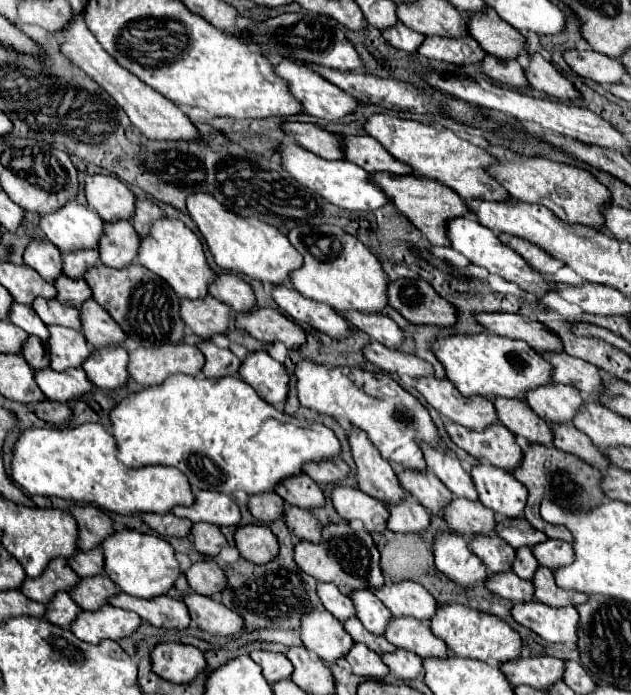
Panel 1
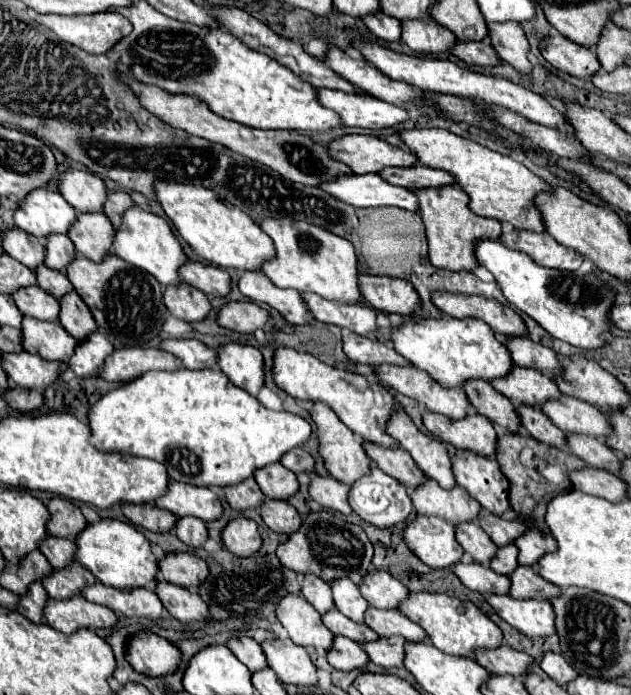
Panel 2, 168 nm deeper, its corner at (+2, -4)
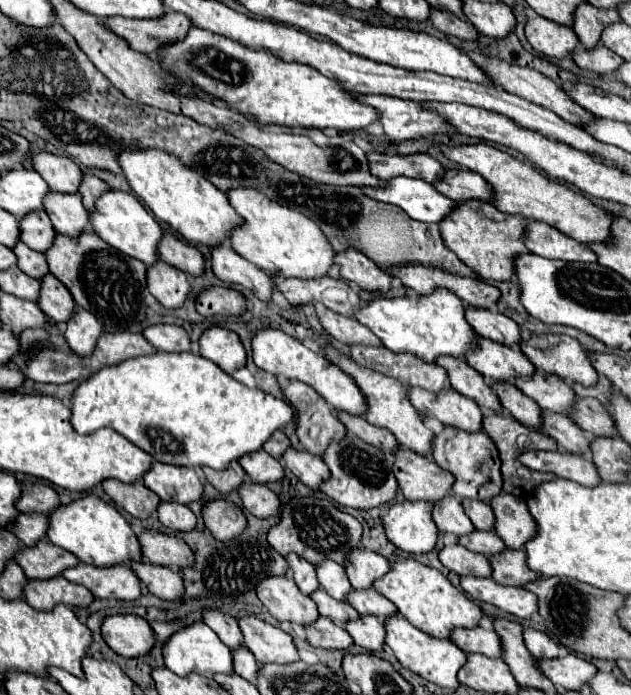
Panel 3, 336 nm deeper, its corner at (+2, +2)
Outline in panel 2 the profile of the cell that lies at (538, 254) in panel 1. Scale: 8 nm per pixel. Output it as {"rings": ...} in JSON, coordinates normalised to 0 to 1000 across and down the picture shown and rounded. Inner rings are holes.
{"rings":[[[813,332],[807,338],[794,338],[794,347],[826,364],[835,364],[848,378],[873,387],[911,390],[924,378],[924,367],[892,355],[870,335],[845,335],[845,332]]]}

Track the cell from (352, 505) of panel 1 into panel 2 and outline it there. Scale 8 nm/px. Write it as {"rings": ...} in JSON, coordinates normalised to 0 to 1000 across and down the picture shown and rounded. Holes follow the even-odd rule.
{"rings":[[[487,681],[490,686],[490,712],[512,727],[515,732],[537,735],[544,741],[556,741],[556,729],[550,724],[550,698],[537,695],[525,683],[502,683],[502,681]]]}

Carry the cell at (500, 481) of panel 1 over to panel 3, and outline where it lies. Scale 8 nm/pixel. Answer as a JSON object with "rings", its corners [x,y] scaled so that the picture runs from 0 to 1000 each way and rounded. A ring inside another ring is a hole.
{"rings":[[[705,614],[699,626],[689,626],[686,635],[686,663],[721,683],[718,709],[740,718],[759,718],[778,724],[788,709],[794,709],[794,663],[784,637],[769,620],[740,623],[721,614]]]}

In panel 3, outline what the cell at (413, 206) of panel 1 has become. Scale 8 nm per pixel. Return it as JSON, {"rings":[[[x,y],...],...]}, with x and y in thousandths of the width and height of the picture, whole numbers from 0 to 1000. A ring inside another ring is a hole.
{"rings":[[[759,286],[724,292],[724,301],[705,312],[696,329],[705,355],[718,358],[718,364],[765,401],[807,404],[813,393],[813,370],[819,364],[835,364],[835,355],[826,347],[826,338],[832,332],[829,312],[794,306],[778,292],[765,292]]]}

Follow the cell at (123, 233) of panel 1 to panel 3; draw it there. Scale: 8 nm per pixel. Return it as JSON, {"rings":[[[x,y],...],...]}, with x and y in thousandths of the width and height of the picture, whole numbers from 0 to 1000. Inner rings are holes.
{"rings":[[[78,278],[71,283],[71,301],[78,315],[84,315],[84,327],[94,338],[125,341],[135,335],[141,324],[141,304],[128,292],[128,281],[103,281],[103,278]]]}

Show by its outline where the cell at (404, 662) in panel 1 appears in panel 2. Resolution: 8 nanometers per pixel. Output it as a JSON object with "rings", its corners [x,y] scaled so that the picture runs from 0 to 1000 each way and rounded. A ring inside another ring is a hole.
{"rings":[[[632,914],[601,917],[591,925],[572,925],[572,928],[575,928],[578,940],[585,942],[585,948],[594,957],[607,960],[607,963],[639,957],[639,928],[642,928],[642,919],[635,919]]]}

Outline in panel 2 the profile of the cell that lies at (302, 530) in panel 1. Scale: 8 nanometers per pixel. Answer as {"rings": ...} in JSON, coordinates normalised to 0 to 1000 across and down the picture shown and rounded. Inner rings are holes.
{"rings":[[[420,718],[410,729],[417,753],[436,764],[436,767],[464,767],[471,758],[477,758],[477,744],[464,727],[455,721],[439,721],[439,718]]]}

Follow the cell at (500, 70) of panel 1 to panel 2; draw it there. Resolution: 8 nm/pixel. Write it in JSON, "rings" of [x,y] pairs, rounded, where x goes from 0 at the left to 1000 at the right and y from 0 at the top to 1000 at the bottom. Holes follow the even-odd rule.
{"rings":[[[765,56],[765,59],[724,59],[715,68],[715,76],[743,94],[772,96],[772,94],[791,91],[788,76],[781,73],[781,68],[772,56]]]}

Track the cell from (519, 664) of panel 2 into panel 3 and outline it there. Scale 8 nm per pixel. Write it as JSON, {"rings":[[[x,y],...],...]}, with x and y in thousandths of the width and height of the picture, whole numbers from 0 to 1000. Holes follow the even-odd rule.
{"rings":[[[756,902],[756,905],[718,905],[718,925],[737,940],[762,940],[772,945],[794,945],[797,928],[781,905]]]}

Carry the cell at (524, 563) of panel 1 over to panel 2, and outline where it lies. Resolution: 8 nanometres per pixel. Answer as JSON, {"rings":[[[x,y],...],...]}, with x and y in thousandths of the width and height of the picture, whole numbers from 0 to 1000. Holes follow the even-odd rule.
{"rings":[[[813,781],[791,787],[784,801],[775,807],[775,816],[794,827],[807,827],[819,813],[819,787]]]}

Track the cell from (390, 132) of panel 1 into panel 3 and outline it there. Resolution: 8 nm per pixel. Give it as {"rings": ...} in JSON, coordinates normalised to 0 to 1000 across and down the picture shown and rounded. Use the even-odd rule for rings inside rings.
{"rings":[[[772,206],[727,209],[727,212],[696,209],[696,214],[708,229],[721,232],[724,237],[731,237],[743,246],[756,246],[778,266],[778,278],[781,278],[778,292],[791,304],[800,304],[810,309],[826,309],[835,318],[861,318],[921,350],[965,344],[965,327],[968,327],[965,304],[949,301],[930,283],[905,275],[892,263],[876,260],[867,252],[857,252],[845,237],[829,235],[829,232],[810,226],[807,220],[791,217]]]}

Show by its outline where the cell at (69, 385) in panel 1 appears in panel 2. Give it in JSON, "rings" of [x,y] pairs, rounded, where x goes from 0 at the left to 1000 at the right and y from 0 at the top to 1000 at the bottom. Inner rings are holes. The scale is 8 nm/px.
{"rings":[[[43,505],[33,508],[5,508],[5,531],[11,542],[30,557],[55,557],[71,560],[84,548],[94,545],[97,534],[106,531],[103,522],[84,522],[65,517],[65,511],[52,511]]]}

